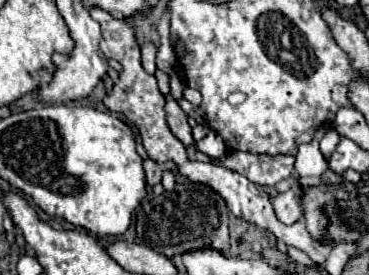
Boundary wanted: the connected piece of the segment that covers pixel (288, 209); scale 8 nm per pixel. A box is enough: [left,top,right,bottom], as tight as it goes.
[272,180,300,224]

